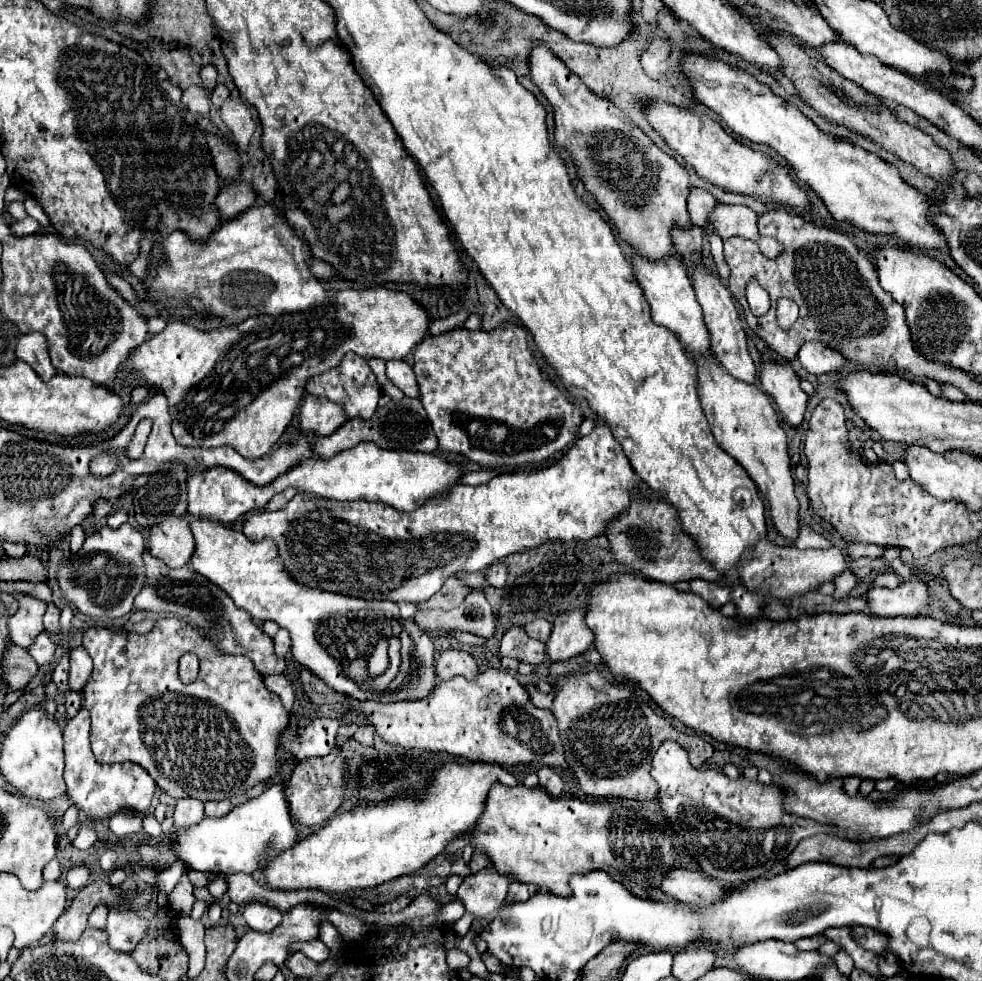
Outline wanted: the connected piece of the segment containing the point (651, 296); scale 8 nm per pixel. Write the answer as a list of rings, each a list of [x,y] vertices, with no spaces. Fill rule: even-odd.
[[[631,252],[631,268],[633,268],[635,280],[643,288],[643,294],[651,306],[653,322],[675,332],[675,336],[679,338],[679,342],[685,346],[685,350],[691,356],[695,354],[711,356],[709,330],[703,322],[703,312],[695,298],[695,290],[685,266],[675,256],[669,256],[663,260],[649,260],[637,252]]]

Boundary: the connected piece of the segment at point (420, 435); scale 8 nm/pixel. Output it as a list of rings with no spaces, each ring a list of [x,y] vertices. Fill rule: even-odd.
[[[403,398],[399,402],[391,400],[387,406],[381,406],[375,412],[375,416],[371,416],[371,420],[347,420],[331,436],[317,438],[317,442],[313,444],[313,450],[321,458],[331,458],[337,452],[355,448],[363,440],[375,442],[377,446],[387,448],[387,450],[419,450],[419,452],[435,452],[437,450],[437,436],[431,428],[431,422],[427,420],[421,400],[417,400],[417,398]]]

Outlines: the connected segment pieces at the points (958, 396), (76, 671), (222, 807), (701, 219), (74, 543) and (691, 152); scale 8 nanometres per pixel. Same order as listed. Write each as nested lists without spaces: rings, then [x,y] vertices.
[[[939,382],[939,384],[941,384],[941,394],[947,400],[955,400],[955,402],[963,402],[965,400],[965,394],[959,388],[955,388],[953,384],[943,384],[943,382]]]
[[[73,648],[69,654],[69,690],[73,692],[81,692],[89,680],[89,674],[93,670],[91,664],[91,656],[87,654],[85,648]]]
[[[217,800],[217,802],[205,802],[205,816],[209,818],[221,818],[231,810],[229,800]]]
[[[689,188],[689,198],[687,198],[687,210],[689,216],[693,220],[693,224],[697,226],[705,226],[707,218],[711,214],[711,210],[715,208],[715,198],[705,190],[705,188]]]
[[[79,524],[71,529],[70,532],[70,554],[76,554],[82,547],[85,540],[83,524]]]
[[[663,100],[647,102],[645,110],[651,128],[667,142],[669,148],[679,152],[701,178],[731,192],[753,194],[761,200],[773,200],[779,204],[795,206],[801,212],[805,208],[809,210],[807,194],[799,188],[797,182],[791,180],[789,172],[783,166],[775,164],[769,156],[755,152],[749,146],[737,142],[733,136],[725,132],[725,128],[717,120],[709,118],[707,114],[697,114],[693,110],[685,110]]]

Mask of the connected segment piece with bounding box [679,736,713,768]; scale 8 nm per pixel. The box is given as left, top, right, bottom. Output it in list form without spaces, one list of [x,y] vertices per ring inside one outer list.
[[[679,736],[679,744],[685,746],[687,752],[691,752],[689,762],[693,764],[693,768],[701,768],[713,756],[713,746],[707,740],[689,740],[685,736]]]

